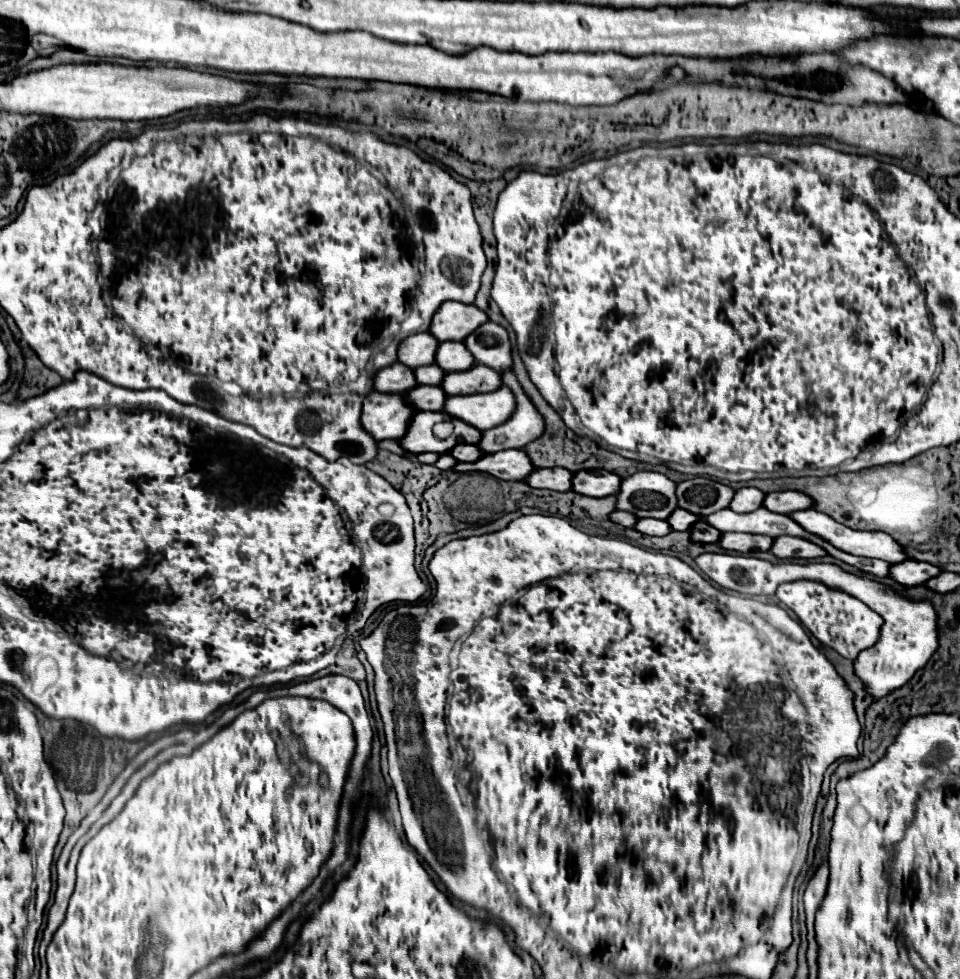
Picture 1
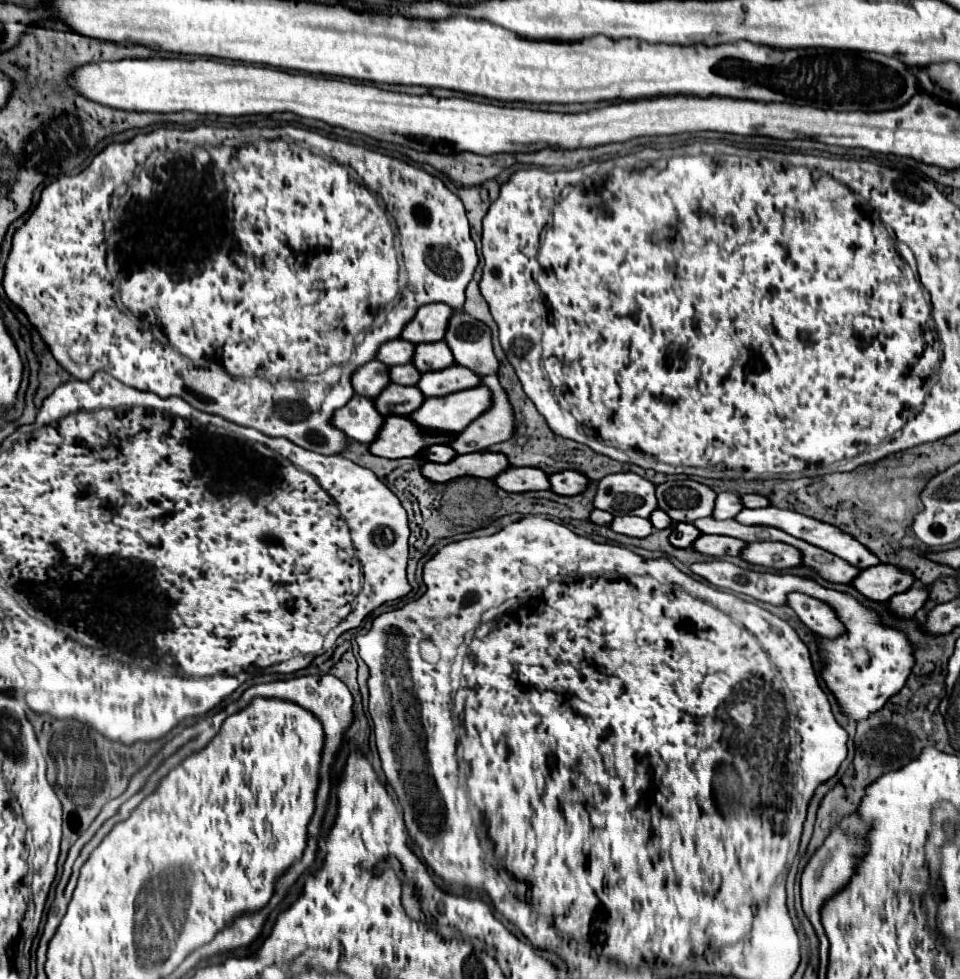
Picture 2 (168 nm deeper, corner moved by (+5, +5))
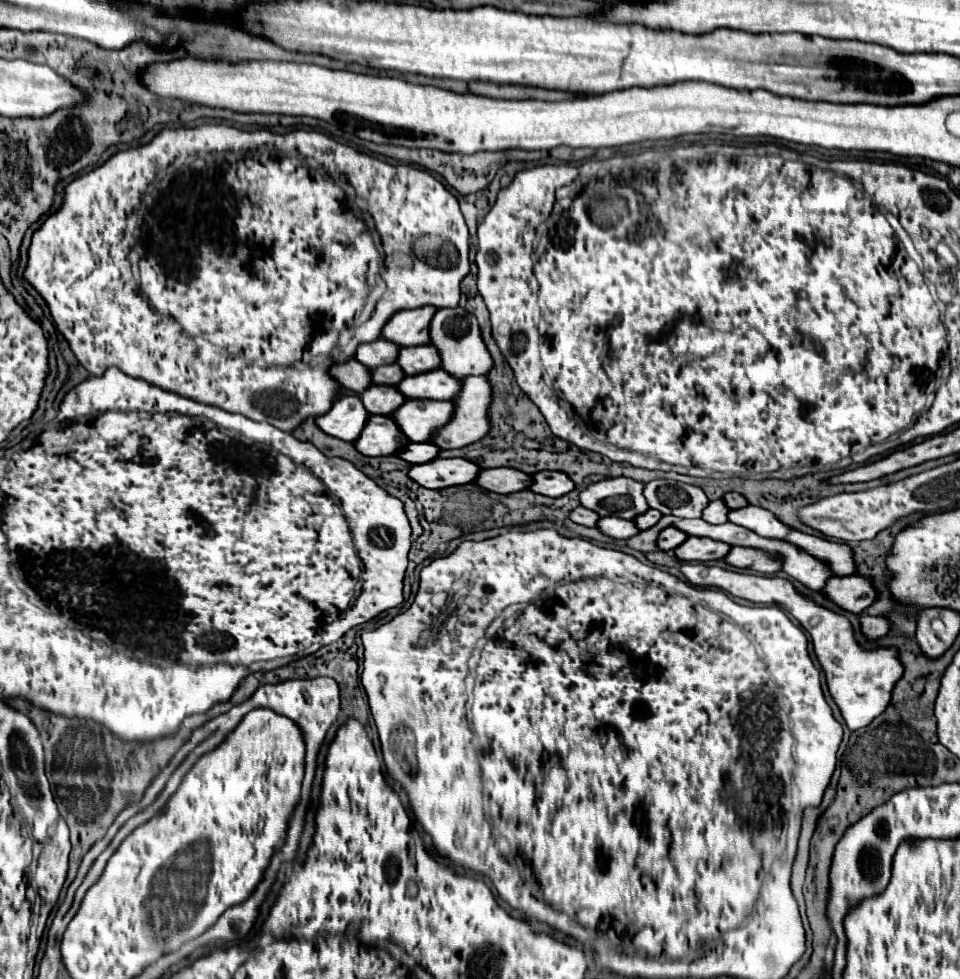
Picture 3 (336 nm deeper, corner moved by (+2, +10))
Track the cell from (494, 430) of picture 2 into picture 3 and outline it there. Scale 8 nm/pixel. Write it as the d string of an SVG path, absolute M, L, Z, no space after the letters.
M470 376L462 380L462 390L454 396L454 414L446 426L434 432L434 444L438 444L442 450L444 448L464 448L472 442L478 442L484 438L490 430L488 424L488 404L490 404L490 384L486 376Z

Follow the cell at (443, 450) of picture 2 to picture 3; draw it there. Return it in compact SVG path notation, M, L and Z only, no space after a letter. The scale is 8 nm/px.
M422 442L422 444L406 444L402 450L398 450L398 456L406 460L408 464L424 464L430 462L438 456L438 446L432 442Z

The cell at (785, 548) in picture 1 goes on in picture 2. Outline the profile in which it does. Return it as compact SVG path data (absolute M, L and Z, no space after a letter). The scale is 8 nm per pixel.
M749 543L743 549L743 559L753 565L773 567L773 569L787 569L801 563L799 551L787 543Z

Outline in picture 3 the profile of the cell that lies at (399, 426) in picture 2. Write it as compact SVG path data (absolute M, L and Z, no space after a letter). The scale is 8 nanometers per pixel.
M370 416L354 446L364 456L390 456L396 454L406 442L408 440L390 416Z

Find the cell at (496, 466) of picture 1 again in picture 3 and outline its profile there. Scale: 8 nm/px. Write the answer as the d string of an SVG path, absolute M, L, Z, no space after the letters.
M436 458L436 462L410 466L408 476L424 488L438 490L438 488L468 484L476 478L478 472L480 472L480 468L474 466L474 462L468 462L468 460L462 460L462 458L452 458L452 460Z

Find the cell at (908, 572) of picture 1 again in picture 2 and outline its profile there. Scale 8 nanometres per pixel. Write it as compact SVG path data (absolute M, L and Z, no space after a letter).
M885 563L863 569L863 573L853 581L853 585L867 599L873 599L873 601L887 601L893 595L907 591L913 583L915 579L911 579L907 571L899 571L897 567L887 567Z

